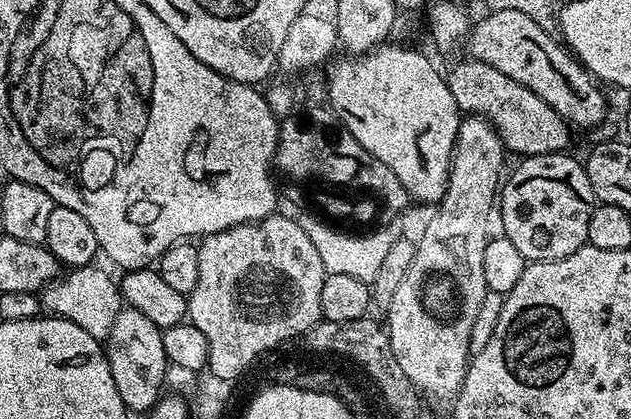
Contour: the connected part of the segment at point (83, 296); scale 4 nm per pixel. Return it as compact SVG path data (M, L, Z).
M97 264L66 269L56 280L46 284L39 297L42 311L54 318L65 318L71 324L79 324L83 332L98 340L108 338L111 324L115 324L122 313L121 306L123 307L118 279L113 279L107 271L100 270Z

